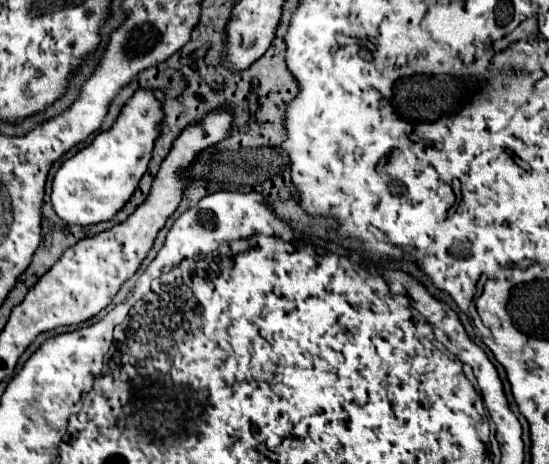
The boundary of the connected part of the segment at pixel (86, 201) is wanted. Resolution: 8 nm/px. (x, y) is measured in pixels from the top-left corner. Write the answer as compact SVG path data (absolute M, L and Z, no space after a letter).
M139 90L123 106L123 112L119 114L119 118L115 120L111 130L101 132L87 148L83 148L73 158L69 158L61 164L61 168L57 170L57 174L53 178L53 192L51 192L51 204L53 204L55 214L65 224L71 224L71 226L89 226L89 224L97 224L97 222L103 222L103 220L111 220L123 208L123 204L131 198L131 194L137 188L141 176L145 174L147 164L151 160L153 142L159 136L157 124L161 120L163 120L161 104L155 100L155 96L149 90Z

